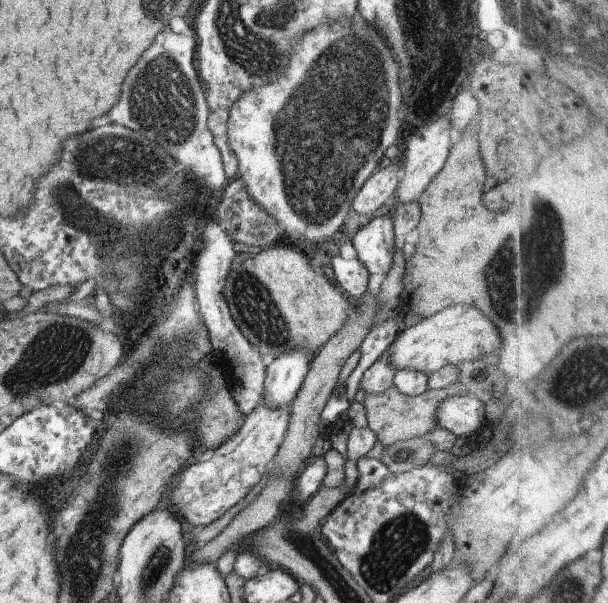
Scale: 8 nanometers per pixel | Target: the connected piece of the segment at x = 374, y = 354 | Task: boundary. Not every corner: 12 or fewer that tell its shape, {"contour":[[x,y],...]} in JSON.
{"contour":[[395,318],[369,329],[360,343],[359,360],[345,380],[352,401],[362,372],[399,333]]}

